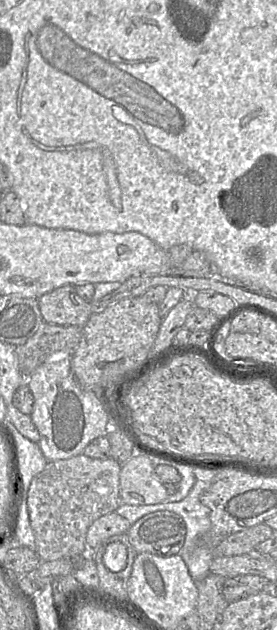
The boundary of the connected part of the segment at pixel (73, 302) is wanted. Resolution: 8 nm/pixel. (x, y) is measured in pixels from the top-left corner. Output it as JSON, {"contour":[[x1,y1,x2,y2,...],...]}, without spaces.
{"contour":[[74,285,58,287,43,294,38,300,46,323,83,327,92,314,90,302,76,292]]}

